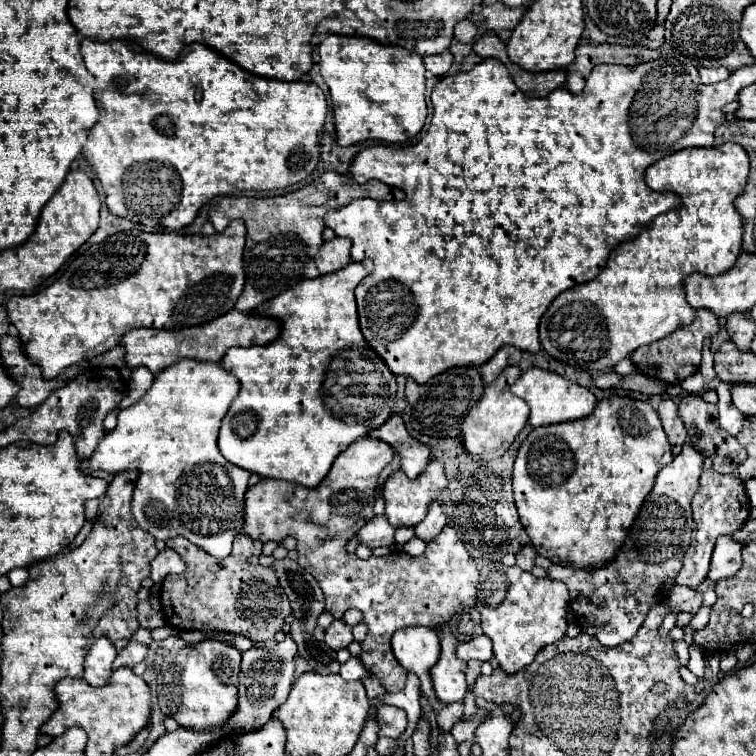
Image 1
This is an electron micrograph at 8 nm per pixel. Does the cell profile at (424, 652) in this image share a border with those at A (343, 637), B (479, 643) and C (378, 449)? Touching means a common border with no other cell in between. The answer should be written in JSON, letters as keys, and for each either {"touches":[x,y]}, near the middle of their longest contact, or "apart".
{"A":"apart","B":"apart","C":{"touches":[391,637]}}

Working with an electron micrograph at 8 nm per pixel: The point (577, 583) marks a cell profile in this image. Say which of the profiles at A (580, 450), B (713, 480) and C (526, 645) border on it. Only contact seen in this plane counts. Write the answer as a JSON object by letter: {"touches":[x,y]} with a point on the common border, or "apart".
{"A":{"touches":[627,533]},"B":{"touches":[694,527]},"C":{"touches":[565,586]}}

